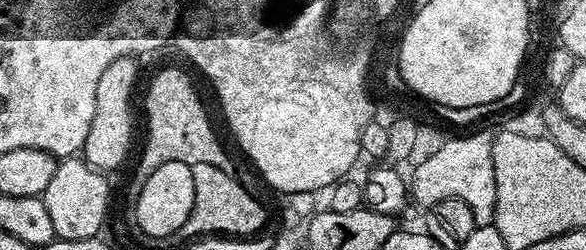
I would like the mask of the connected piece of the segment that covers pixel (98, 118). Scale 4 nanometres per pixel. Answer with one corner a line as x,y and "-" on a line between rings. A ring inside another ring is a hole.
134,58
118,59
101,73
101,81
97,81
97,101
95,102
95,112
93,113
93,125
89,125
89,137
85,137
81,155
86,159
89,166
96,171
112,173
127,159
127,154
131,151
131,94
135,91
135,82
139,79
139,67

